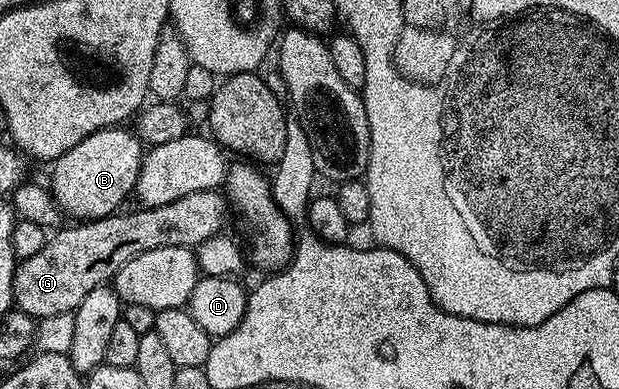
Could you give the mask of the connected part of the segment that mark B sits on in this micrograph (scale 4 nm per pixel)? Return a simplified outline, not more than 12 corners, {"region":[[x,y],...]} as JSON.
{"region":[[92,132],[55,158],[63,215],[94,222],[134,193],[144,144]]}

